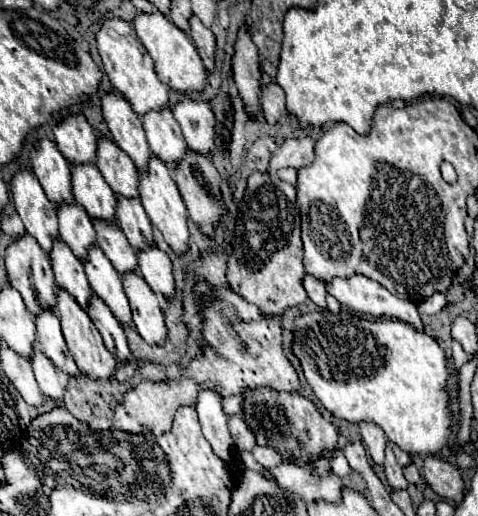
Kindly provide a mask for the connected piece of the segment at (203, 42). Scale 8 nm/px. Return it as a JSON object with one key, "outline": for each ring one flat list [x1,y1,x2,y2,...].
{"outline":[[196,16,190,18,190,38,206,66,206,70,214,68,214,48,216,48,216,38,210,28,206,28]]}

